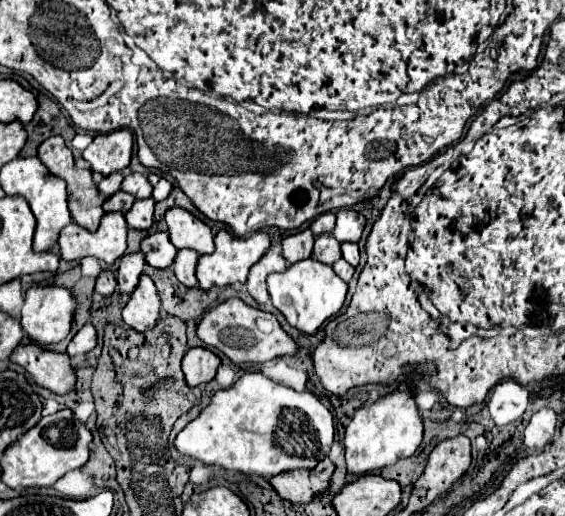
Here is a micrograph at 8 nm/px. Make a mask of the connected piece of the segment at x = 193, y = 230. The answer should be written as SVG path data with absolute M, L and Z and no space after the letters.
M170 207L166 211L166 223L170 241L178 249L194 249L200 251L200 255L212 253L216 249L212 229L190 211L182 207Z

